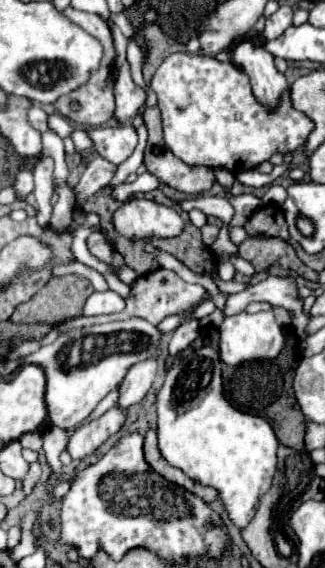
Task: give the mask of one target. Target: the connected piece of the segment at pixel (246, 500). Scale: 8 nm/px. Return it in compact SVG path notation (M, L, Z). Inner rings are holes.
M214 347L194 349L174 361L158 393L156 407L162 457L188 477L218 489L230 519L244 529L276 473L278 439L268 419L244 413L226 399L220 355Z

